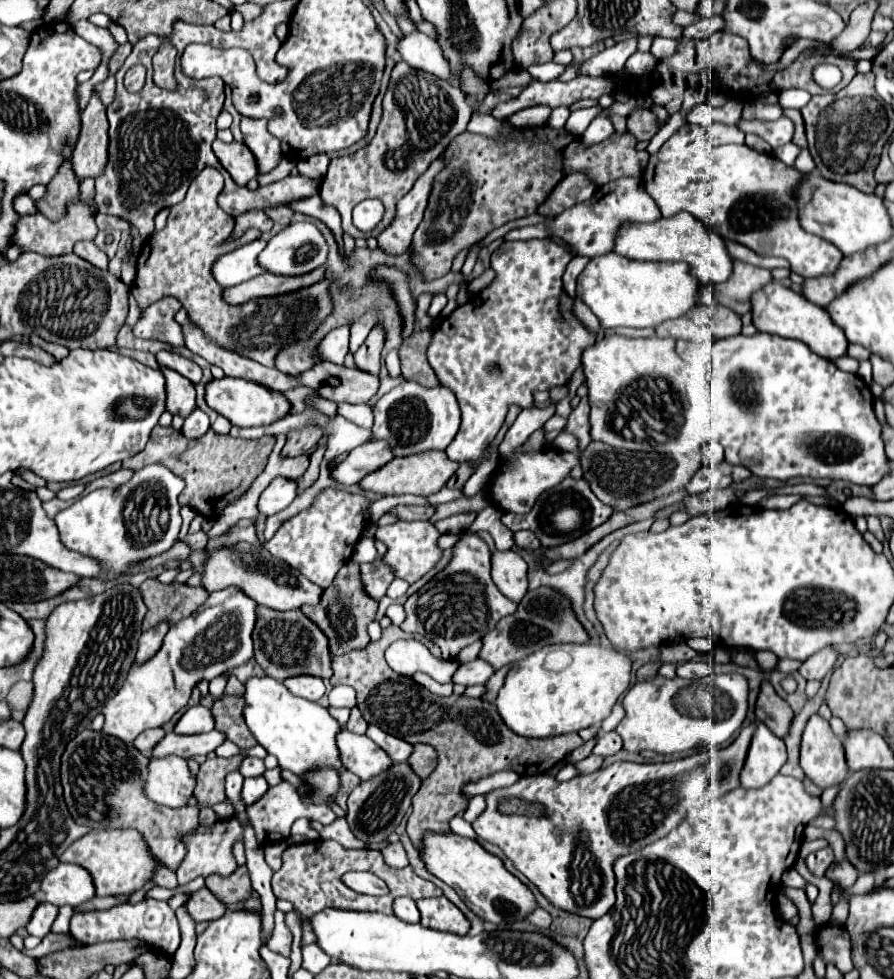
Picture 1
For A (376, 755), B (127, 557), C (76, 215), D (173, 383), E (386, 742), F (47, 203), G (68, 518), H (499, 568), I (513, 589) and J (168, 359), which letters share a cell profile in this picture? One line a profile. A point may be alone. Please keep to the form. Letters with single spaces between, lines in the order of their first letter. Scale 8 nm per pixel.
A
B G
C
D
E
F
H I
J

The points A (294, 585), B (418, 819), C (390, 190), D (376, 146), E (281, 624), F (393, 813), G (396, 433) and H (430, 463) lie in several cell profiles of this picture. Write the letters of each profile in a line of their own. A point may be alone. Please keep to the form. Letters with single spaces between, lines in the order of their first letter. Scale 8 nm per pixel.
A
B
C D
E
F
G
H

